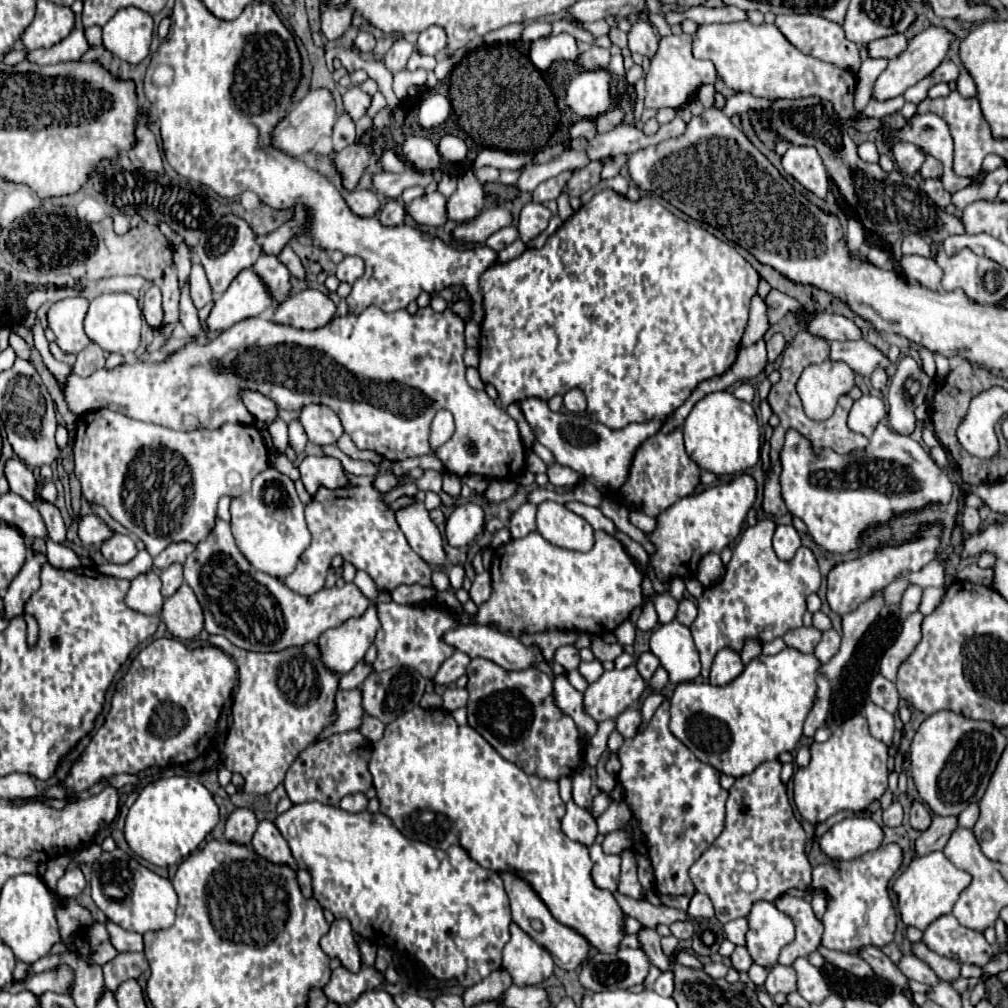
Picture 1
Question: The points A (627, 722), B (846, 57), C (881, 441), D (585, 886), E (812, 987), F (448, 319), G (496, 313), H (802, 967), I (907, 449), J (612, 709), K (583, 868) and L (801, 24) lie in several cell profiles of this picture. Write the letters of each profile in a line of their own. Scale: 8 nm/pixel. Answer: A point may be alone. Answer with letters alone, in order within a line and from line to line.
A
B L
C I
D K
E H
F
G
J

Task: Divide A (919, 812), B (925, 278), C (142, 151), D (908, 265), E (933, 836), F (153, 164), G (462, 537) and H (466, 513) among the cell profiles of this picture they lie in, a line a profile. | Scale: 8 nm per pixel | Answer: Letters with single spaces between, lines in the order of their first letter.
A
B D
C F
E
G H

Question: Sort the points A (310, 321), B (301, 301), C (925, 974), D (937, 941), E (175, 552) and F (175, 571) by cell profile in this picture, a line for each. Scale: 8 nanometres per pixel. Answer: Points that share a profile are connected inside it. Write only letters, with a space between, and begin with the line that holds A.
A B
C
D
E
F

